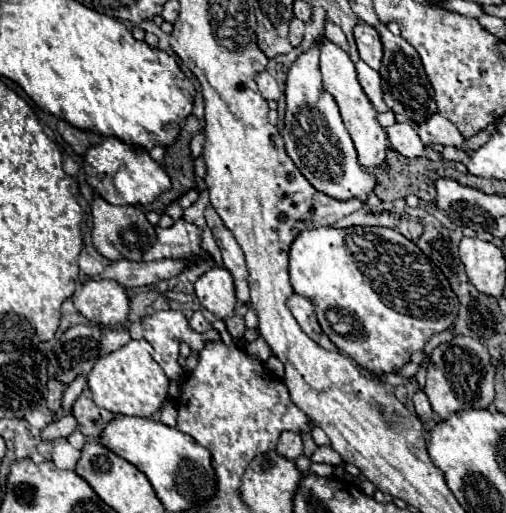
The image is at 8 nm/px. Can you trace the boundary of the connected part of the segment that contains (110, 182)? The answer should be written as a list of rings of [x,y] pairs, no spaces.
[[[105,138],[99,146],[89,148],[83,168],[89,176],[87,184],[113,206],[147,206],[171,188],[167,172],[149,156],[149,152],[139,152],[119,138]]]

